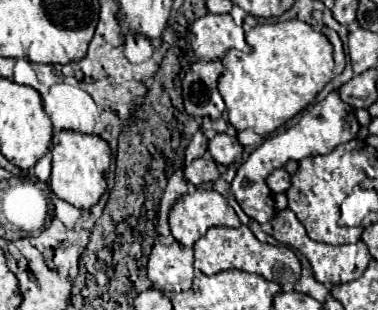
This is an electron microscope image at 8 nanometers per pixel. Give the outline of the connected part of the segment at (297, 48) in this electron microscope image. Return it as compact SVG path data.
M290 19L290 21L276 21L276 23L262 23L252 27L246 33L246 43L250 51L238 51L230 49L224 57L226 73L222 75L218 83L218 91L224 103L230 125L236 127L236 131L254 129L258 135L268 135L274 129L282 127L288 119L298 115L306 105L310 105L316 95L322 91L322 87L334 77L334 59L332 59L332 45L326 39L326 35L314 31L308 23Z

